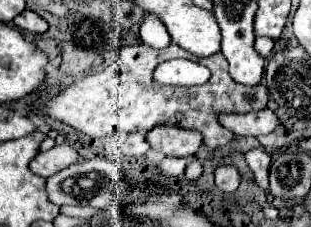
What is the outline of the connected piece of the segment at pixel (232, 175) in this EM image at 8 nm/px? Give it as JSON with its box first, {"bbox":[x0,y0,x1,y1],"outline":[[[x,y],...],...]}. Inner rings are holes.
{"bbox":[215,165,239,193],"outline":[[[223,165],[215,171],[215,185],[223,191],[223,193],[233,193],[239,187],[239,173],[235,167]]]}

